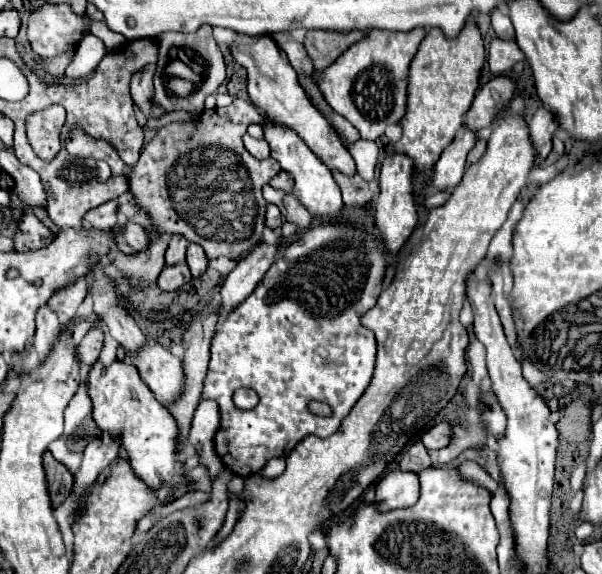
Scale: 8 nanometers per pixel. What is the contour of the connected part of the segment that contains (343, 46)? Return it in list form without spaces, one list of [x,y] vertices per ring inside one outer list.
[[[313,30],[305,34],[305,52],[313,62],[313,72],[321,72],[323,68],[331,66],[349,46],[363,40],[365,32],[323,32]]]

